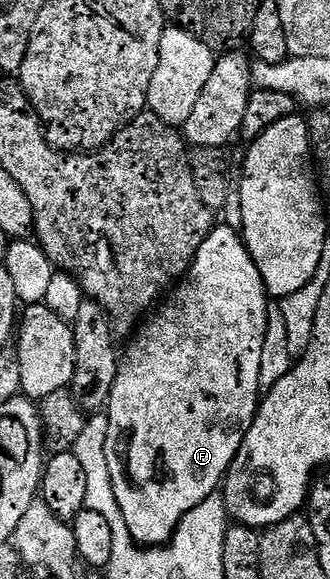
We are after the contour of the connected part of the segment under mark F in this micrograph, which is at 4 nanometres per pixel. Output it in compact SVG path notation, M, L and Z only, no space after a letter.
M225 225L215 226L204 241L204 245L200 245L200 253L196 253L193 265L190 266L181 282L173 288L169 298L137 328L136 334L133 336L134 344L131 345L127 355L125 352L118 368L118 376L112 385L108 404L110 424L106 442L108 473L112 473L112 489L116 493L120 513L128 525L128 533L133 537L135 543L144 547L161 547L169 543L182 518L192 509L196 509L196 505L200 505L200 501L215 494L223 486L232 461L236 457L248 429L252 429L252 421L258 415L260 392L263 390L260 385L260 356L264 353L264 333L267 329L268 296L264 281L260 277L260 269L256 269L239 232Z

